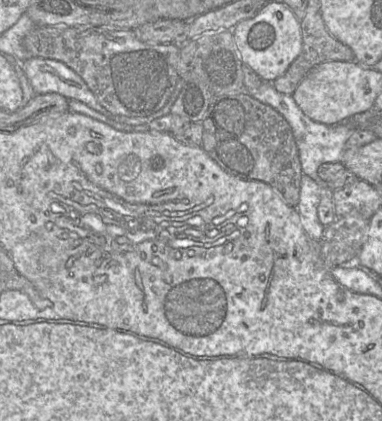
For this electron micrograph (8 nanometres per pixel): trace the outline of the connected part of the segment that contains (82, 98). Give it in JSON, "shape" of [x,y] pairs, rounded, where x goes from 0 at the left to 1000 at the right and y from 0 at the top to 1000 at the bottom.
{"shape":[[[84,135],[60,147],[60,171],[94,226],[147,221],[259,261],[259,245],[220,190],[165,147]]]}

